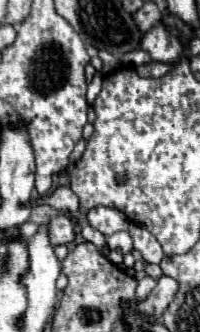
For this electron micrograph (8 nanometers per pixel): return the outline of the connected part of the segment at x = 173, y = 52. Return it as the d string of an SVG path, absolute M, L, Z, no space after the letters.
M163 24L153 26L145 34L145 38L141 42L141 48L145 52L149 52L155 62L163 62L163 64L173 64L183 54L183 46L177 40L177 36L169 34Z

